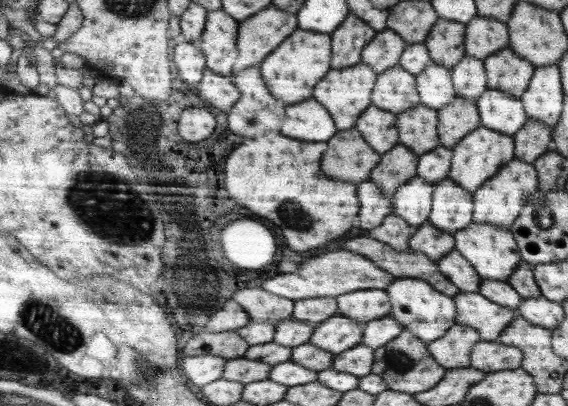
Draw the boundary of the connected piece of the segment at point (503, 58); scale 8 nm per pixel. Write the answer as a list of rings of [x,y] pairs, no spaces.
[[[508,47],[484,60],[488,89],[521,98],[534,74],[533,65],[520,59]]]

